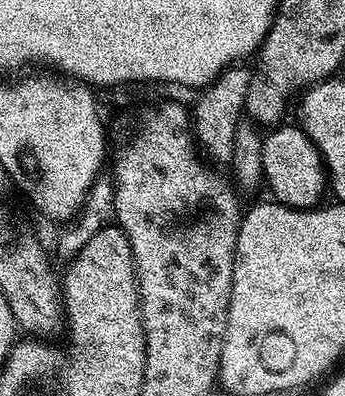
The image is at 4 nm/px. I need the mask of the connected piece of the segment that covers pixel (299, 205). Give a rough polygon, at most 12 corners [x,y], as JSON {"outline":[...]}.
{"outline":[[300,127],[261,142],[272,200],[311,209],[327,193],[321,152]]}

